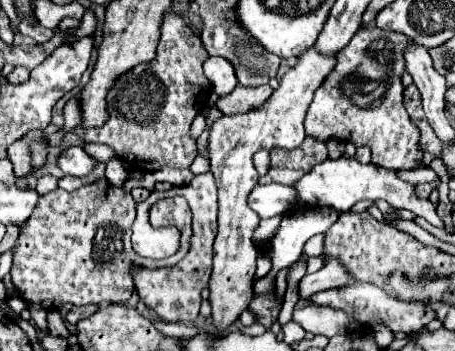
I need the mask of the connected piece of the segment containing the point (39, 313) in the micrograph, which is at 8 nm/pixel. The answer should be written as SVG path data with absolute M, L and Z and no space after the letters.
M29 306L29 310L31 310L31 320L35 322L37 330L39 330L41 334L49 334L47 320L45 320L45 314L47 314L47 310L45 310L45 308L39 308L39 306Z

